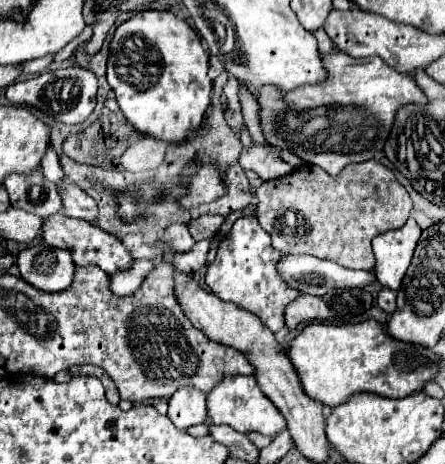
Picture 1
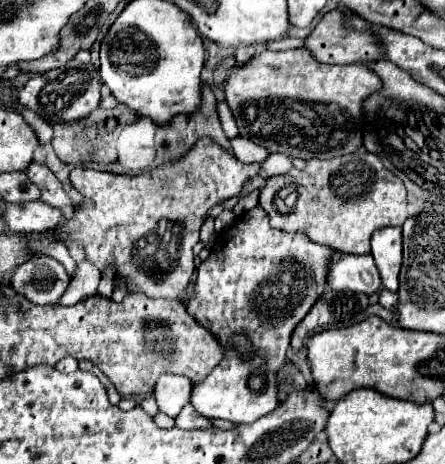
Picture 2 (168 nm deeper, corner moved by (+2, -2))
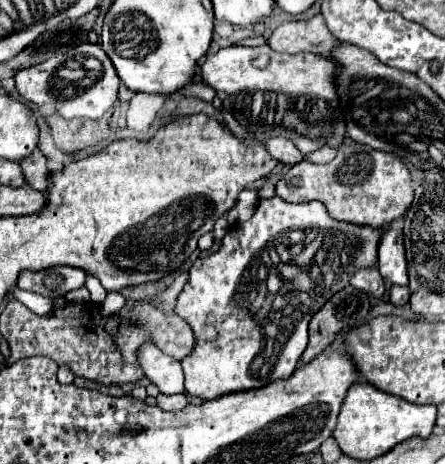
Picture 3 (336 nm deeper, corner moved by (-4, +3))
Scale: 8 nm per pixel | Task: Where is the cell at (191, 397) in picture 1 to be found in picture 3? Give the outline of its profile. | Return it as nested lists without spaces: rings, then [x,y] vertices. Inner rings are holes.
[[[146,340],[138,350],[138,366],[144,376],[160,388],[162,394],[180,394],[184,392],[184,374],[180,360],[166,356],[158,346]]]

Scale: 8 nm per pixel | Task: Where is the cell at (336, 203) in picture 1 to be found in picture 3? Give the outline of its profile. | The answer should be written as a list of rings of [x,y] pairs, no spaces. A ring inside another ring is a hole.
[[[346,142],[338,148],[336,158],[328,164],[304,160],[292,166],[290,172],[278,182],[276,194],[294,204],[320,200],[326,204],[328,214],[342,222],[386,228],[392,220],[398,220],[406,214],[414,198],[414,186],[406,164],[394,154],[372,150],[364,144]]]

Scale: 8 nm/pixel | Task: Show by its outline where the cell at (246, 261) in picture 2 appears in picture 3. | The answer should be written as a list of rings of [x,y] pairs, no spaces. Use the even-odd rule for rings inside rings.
[[[280,196],[262,198],[250,220],[228,230],[218,252],[192,264],[190,278],[178,296],[176,314],[186,318],[196,340],[192,352],[182,358],[186,392],[206,400],[288,378],[308,346],[308,322],[312,314],[346,288],[354,272],[376,266],[382,234],[384,228],[330,218],[326,206],[316,200],[290,204]]]

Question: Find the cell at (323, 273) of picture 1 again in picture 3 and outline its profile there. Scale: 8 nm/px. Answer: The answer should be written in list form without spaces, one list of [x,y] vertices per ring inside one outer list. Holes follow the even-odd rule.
[[[378,268],[358,270],[358,272],[352,276],[350,284],[352,284],[354,288],[370,294],[370,296],[376,296],[376,298],[380,298],[380,296],[384,294],[384,280],[382,280],[382,276],[378,274]]]

